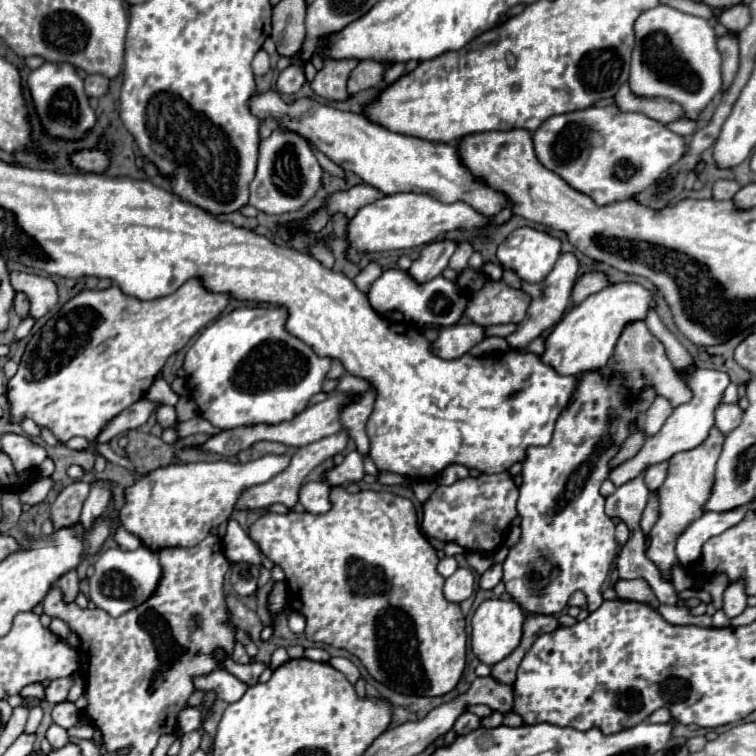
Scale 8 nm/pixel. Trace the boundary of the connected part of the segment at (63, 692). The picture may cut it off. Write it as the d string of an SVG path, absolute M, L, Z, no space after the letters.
M57 678L45 688L45 700L47 702L57 702L57 698L67 698L67 692L71 688L71 678Z

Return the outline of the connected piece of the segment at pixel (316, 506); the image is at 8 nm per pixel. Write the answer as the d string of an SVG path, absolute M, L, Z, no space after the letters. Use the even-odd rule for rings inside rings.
M307 482L299 490L299 502L307 512L323 514L329 510L329 488L325 482Z

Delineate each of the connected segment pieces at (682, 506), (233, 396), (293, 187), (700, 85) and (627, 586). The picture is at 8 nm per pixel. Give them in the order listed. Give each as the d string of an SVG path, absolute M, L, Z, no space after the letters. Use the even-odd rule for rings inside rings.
M713 426L705 444L701 444L693 450L687 450L687 452L679 452L669 460L667 478L657 490L657 494L659 494L659 520L655 522L655 526L651 530L651 546L647 550L647 556L663 570L665 578L671 578L669 568L673 564L677 564L675 538L685 530L685 526L689 522L697 520L703 514L701 506L709 498L709 492L713 486L715 464L717 464L717 458L721 454L723 440L725 440L725 436Z
M253 306L233 310L215 322L211 322L191 344L185 354L185 372L187 384L191 390L191 398L199 406L199 414L209 420L215 428L237 428L243 424L277 424L293 420L301 414L309 400L321 392L325 376L331 368L329 358L317 356L311 346L291 336L285 330L287 312L283 308L273 306Z
M273 130L259 146L257 174L249 184L249 204L265 214L285 214L301 210L323 186L323 168L319 166L309 142L295 132Z
M665 4L645 10L635 22L629 86L637 96L663 96L679 102L685 118L697 118L721 90L721 56L717 52L715 30L707 20Z
M635 578L635 580L617 580L615 582L615 592L621 600L629 600L629 602L639 602L639 604L647 604L651 608L659 608L659 600L653 592L653 588L649 586L647 580L643 578Z

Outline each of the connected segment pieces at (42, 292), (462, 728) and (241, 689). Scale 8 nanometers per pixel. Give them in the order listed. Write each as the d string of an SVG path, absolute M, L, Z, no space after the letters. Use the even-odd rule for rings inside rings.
M11 272L11 286L17 292L25 292L31 300L31 316L37 320L47 314L57 304L57 286L49 278L41 278L35 274Z
M465 712L465 714L461 714L461 716L457 718L457 722L455 722L453 728L455 728L457 734L467 734L467 732L479 728L479 724L481 724L481 720L479 720L475 714Z
M215 670L207 676L197 678L195 686L197 690L203 690L203 692L215 692L225 702L237 702L249 688L245 682L241 682L239 678L235 678L225 670Z

